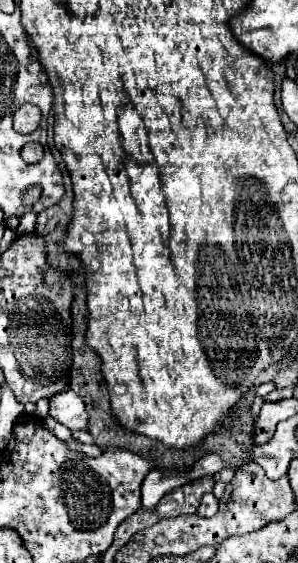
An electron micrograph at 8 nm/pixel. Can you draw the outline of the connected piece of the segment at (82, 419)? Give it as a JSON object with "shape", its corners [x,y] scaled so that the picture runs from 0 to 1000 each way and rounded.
{"shape":[[[242,691],[195,698],[168,709],[168,734],[161,737],[242,766],[262,766],[262,762],[295,766],[289,719],[282,719],[275,705],[262,698],[248,698]]]}

